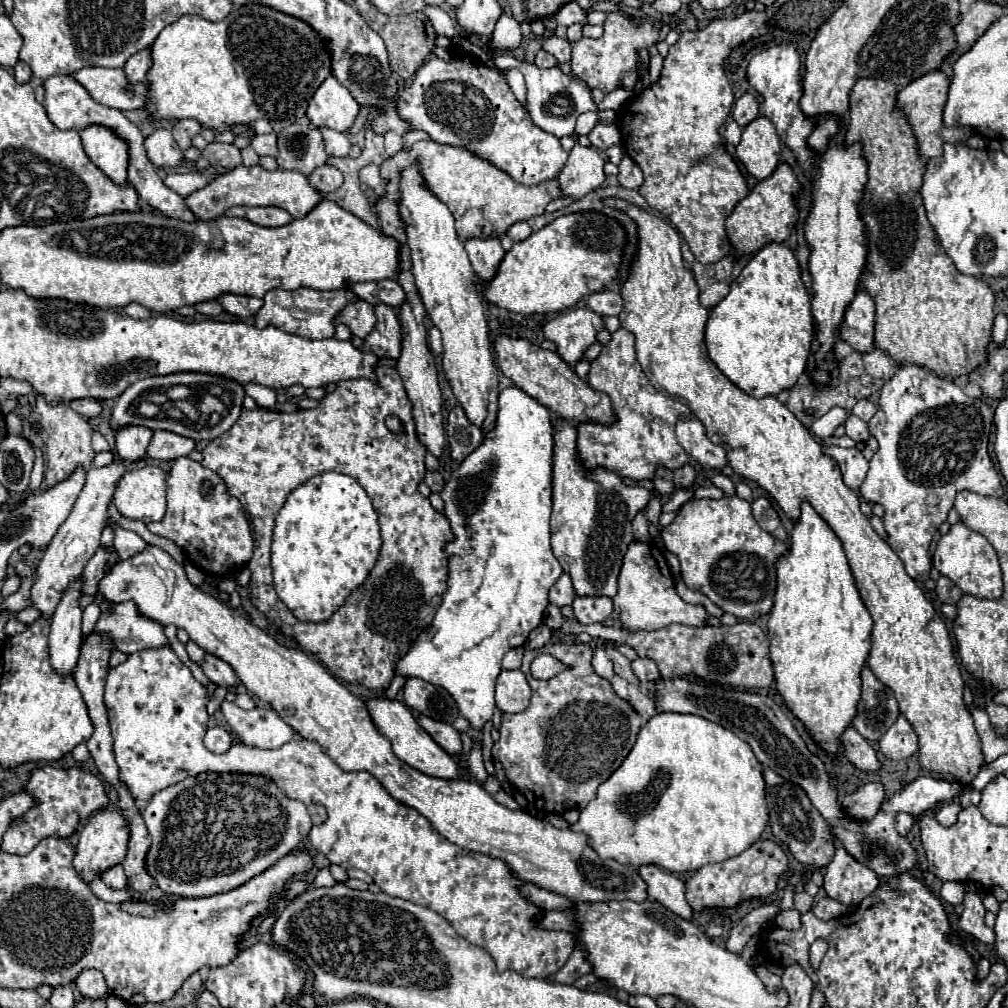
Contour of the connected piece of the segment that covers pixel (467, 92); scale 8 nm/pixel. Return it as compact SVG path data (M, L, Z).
M456 53L450 63L438 57L428 59L416 71L412 85L400 93L398 113L410 121L410 129L426 131L436 143L464 147L522 185L554 179L568 159L560 139L532 123L506 79L464 53Z

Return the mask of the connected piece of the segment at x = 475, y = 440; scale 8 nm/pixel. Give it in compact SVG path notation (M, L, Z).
M454 407L450 411L446 435L448 435L448 443L452 451L450 455L456 461L464 461L484 439L482 429L472 425L460 407Z

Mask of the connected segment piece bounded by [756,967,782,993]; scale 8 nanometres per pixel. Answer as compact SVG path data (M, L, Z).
M758 967L758 969L756 969L756 975L758 975L758 977L762 979L762 983L766 985L766 991L776 993L778 989L782 989L782 981L780 981L780 977L774 975L774 973L770 973L766 967Z

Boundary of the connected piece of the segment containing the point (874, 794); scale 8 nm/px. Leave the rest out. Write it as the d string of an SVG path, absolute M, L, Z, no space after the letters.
M866 783L858 787L852 795L846 795L842 801L842 809L850 819L870 821L884 799L884 787L880 783Z

